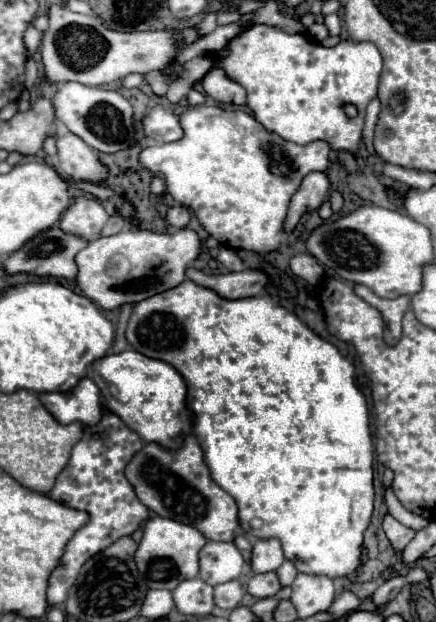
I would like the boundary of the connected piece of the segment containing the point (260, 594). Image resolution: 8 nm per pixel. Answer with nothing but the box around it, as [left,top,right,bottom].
[247,572,281,598]

